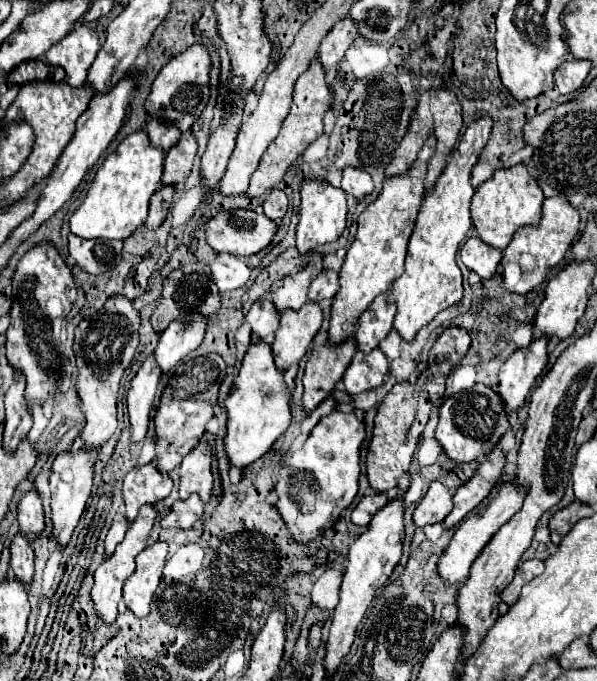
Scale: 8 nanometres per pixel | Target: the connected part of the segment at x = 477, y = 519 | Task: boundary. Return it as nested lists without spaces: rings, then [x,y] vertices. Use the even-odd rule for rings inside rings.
[[[509,480],[509,482],[501,482],[497,496],[485,506],[481,508],[475,516],[471,516],[469,520],[461,522],[461,526],[457,528],[449,548],[445,550],[445,554],[439,560],[439,574],[449,582],[449,584],[463,584],[469,576],[469,568],[473,564],[473,560],[477,558],[477,554],[485,548],[485,544],[493,538],[493,534],[521,508],[521,496],[525,492],[521,492],[521,484],[517,484],[517,480]]]

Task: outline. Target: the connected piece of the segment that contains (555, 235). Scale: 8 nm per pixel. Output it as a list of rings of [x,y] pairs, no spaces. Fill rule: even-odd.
[[[563,196],[545,198],[541,222],[535,226],[521,228],[521,232],[517,232],[517,236],[513,236],[513,240],[509,242],[509,246],[503,252],[501,264],[503,264],[505,288],[515,294],[527,294],[533,288],[537,288],[539,284],[543,284],[549,270],[553,266],[557,266],[563,260],[563,256],[567,254],[577,232],[579,232],[579,212]]]

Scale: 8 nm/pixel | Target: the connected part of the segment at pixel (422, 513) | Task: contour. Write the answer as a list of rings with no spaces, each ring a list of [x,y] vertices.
[[[431,482],[427,494],[421,498],[421,502],[417,504],[417,508],[413,512],[413,522],[421,528],[443,522],[445,516],[453,508],[451,498],[453,498],[453,494],[441,482]]]

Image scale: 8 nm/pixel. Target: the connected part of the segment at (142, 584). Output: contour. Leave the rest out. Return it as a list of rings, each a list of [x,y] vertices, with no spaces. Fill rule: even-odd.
[[[153,542],[137,556],[135,560],[137,568],[123,584],[123,600],[127,608],[139,618],[149,614],[149,604],[159,586],[165,556],[167,556],[167,542]]]

